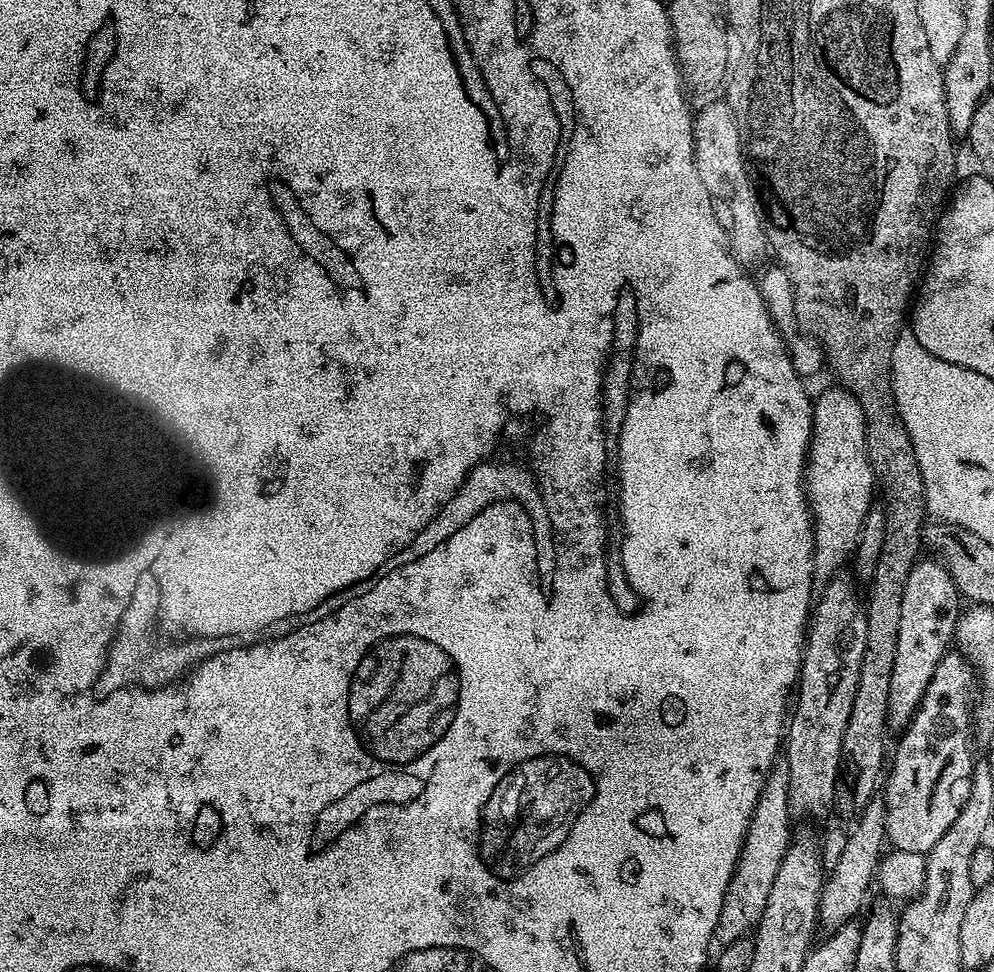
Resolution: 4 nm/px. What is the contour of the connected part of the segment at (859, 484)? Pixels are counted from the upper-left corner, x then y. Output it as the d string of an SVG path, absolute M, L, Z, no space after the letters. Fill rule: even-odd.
M843 386L828 388L814 400L812 409L812 447L808 450L806 461L806 491L808 506L814 517L816 533L816 555L814 557L814 572L817 577L831 578L841 571L844 563L849 563L850 557L856 551L860 542L860 530L868 517L869 508L873 507L872 488L874 492L874 477L868 461L868 447L864 437L864 411L852 393Z

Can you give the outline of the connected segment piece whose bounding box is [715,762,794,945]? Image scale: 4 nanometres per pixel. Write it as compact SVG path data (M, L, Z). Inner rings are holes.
M780 762L773 767L758 798L758 806L752 815L736 869L730 878L728 893L722 902L722 914L718 914L715 939L721 945L745 939L760 923L774 886L774 878L778 878L778 870L794 835L792 823L794 820L788 806L788 766Z

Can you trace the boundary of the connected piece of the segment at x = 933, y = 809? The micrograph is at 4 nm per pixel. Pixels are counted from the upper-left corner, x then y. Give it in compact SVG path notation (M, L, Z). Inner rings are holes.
M948 650L938 662L912 720L899 733L896 753L890 756L882 799L884 835L892 848L910 850L910 854L928 853L966 806L972 789L972 714L977 692L976 671L968 659L959 651Z

